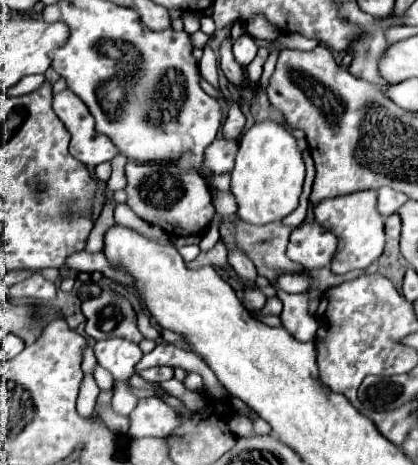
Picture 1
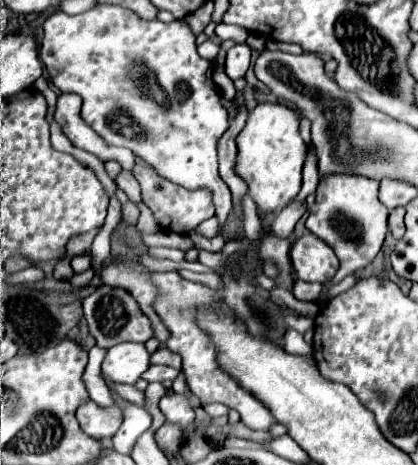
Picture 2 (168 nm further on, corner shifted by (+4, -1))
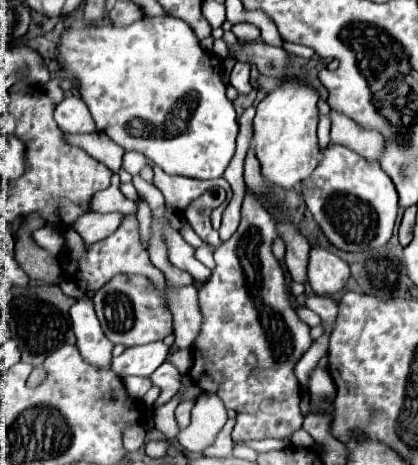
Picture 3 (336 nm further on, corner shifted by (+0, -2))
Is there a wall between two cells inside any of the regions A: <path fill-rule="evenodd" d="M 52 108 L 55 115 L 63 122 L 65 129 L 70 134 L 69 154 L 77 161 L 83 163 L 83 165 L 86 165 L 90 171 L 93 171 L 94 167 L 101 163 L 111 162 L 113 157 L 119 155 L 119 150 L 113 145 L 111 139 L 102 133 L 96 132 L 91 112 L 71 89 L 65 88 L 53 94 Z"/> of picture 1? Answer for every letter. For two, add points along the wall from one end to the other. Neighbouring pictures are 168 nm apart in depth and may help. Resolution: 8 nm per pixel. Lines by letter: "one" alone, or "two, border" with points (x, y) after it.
A: one

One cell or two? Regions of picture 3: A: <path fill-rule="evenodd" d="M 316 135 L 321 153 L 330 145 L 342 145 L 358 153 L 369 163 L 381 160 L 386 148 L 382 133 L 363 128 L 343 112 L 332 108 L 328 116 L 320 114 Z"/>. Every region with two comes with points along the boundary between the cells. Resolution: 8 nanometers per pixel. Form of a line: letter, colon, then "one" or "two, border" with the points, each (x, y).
A: two, border (328, 116), (329, 130), (330, 144)

